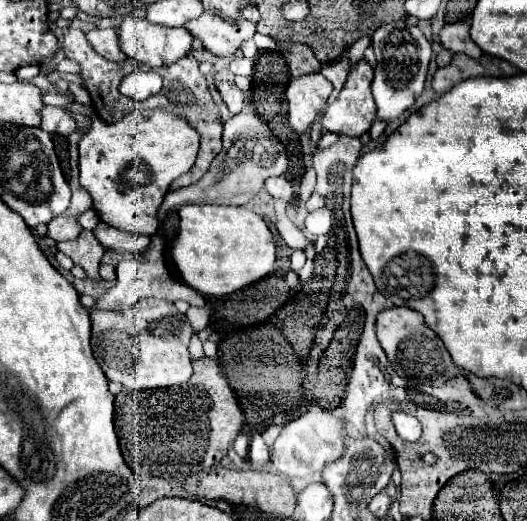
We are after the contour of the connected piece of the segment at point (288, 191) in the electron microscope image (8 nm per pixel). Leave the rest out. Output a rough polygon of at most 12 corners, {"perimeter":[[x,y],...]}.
{"perimeter":[[285,176],[269,178],[265,190],[283,202],[291,202],[293,186]]}

